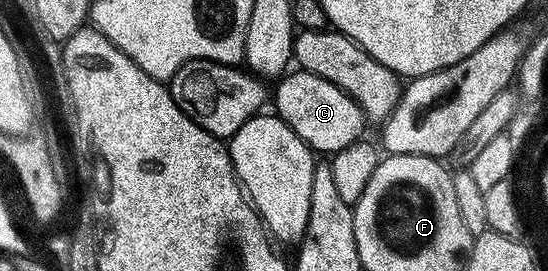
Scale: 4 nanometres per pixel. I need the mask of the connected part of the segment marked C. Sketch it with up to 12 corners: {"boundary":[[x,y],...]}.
{"boundary":[[290,70],[275,114],[314,152],[347,149],[367,122],[331,81]]}

